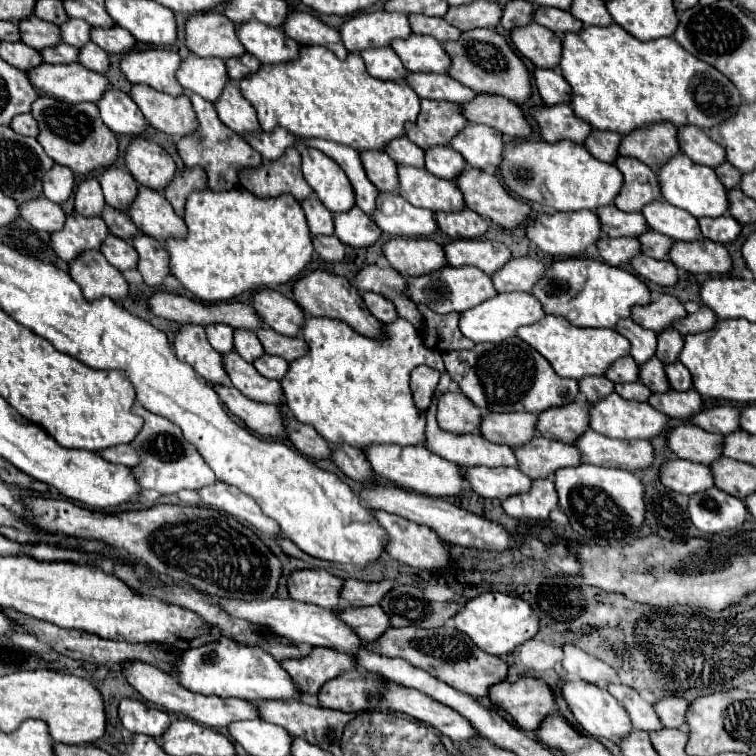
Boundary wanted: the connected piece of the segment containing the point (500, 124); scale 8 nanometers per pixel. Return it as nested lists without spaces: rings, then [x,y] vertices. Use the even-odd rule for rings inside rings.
[[[477,95],[477,99],[463,105],[463,113],[469,123],[489,125],[507,137],[527,139],[533,133],[521,107],[499,95]]]

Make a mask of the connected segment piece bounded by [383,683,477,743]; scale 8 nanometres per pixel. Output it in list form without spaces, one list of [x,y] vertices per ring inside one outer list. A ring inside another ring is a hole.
[[[389,683],[385,689],[383,701],[387,703],[389,709],[407,713],[419,719],[421,723],[435,727],[441,735],[451,737],[455,743],[477,739],[477,733],[473,731],[473,725],[469,723],[469,719],[465,719],[463,715],[457,715],[457,711],[453,711],[451,707],[445,707],[443,703],[429,699],[417,689],[407,689],[407,687]]]

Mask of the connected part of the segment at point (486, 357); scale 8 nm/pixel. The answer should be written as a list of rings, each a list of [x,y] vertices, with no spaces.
[[[519,337],[501,343],[477,343],[471,351],[449,351],[443,353],[443,361],[451,379],[459,383],[461,391],[483,415],[487,415],[487,411],[527,411],[539,415],[547,409],[573,403],[579,395],[579,381],[559,377],[551,363]]]

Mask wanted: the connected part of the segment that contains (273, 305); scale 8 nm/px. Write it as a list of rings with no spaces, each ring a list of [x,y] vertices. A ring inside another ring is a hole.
[[[257,291],[253,295],[253,307],[257,307],[255,311],[261,319],[265,319],[263,323],[281,335],[297,337],[303,329],[305,311],[301,309],[301,305],[297,305],[297,301],[285,297],[279,291]]]

